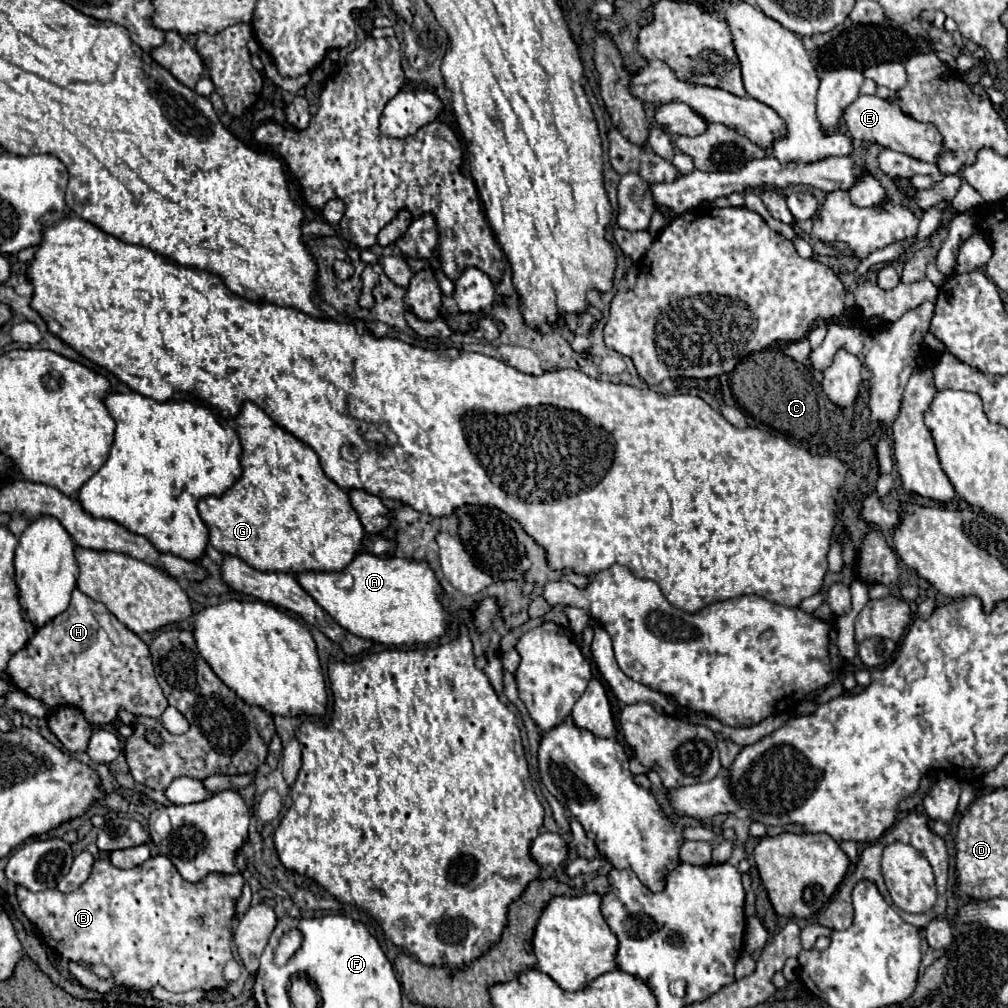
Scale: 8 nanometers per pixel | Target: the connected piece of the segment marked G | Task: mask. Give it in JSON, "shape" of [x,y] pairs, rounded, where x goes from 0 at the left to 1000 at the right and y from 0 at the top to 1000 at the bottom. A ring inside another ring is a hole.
{"shape":[[[243,399],[233,413],[233,427],[241,442],[239,474],[219,492],[197,496],[197,512],[207,526],[207,538],[221,550],[237,552],[247,562],[267,567],[299,567],[299,565],[340,565],[358,544],[360,522],[350,506],[344,488],[326,476],[318,464],[314,450],[275,423],[257,403]]]}

